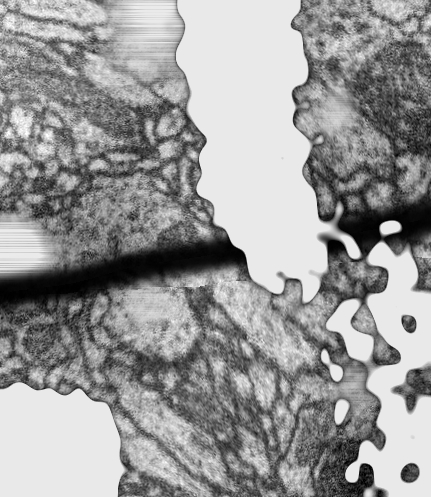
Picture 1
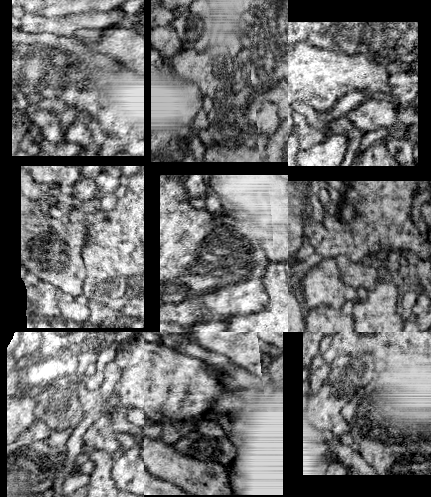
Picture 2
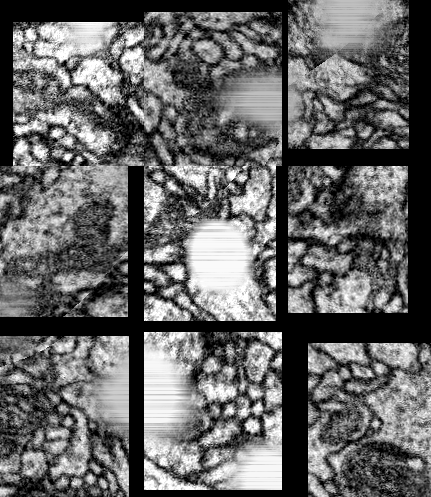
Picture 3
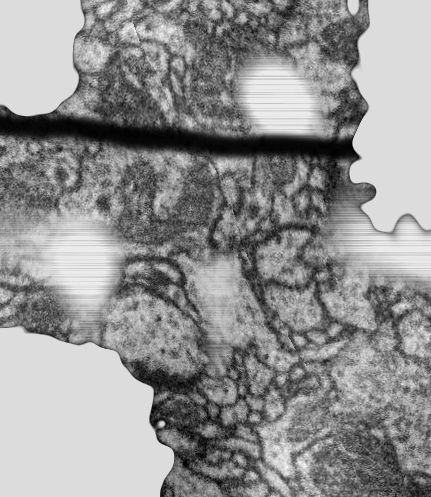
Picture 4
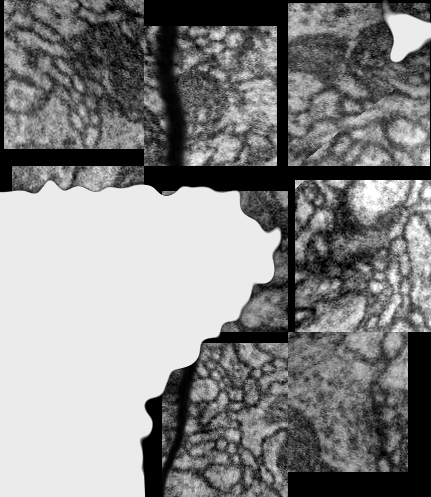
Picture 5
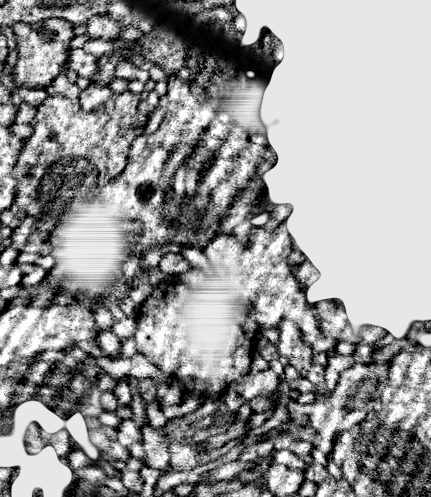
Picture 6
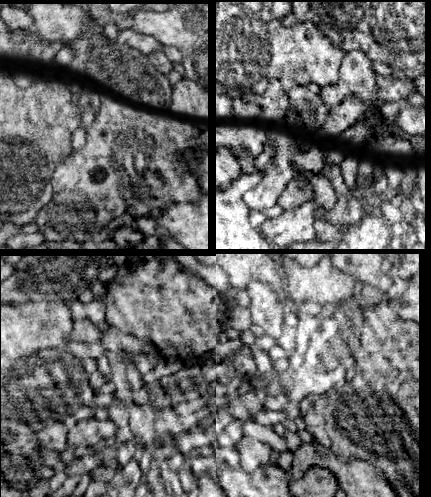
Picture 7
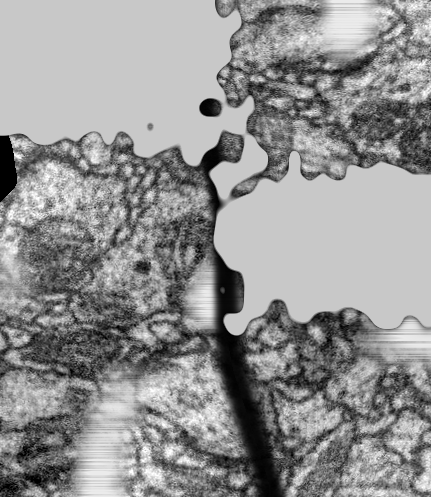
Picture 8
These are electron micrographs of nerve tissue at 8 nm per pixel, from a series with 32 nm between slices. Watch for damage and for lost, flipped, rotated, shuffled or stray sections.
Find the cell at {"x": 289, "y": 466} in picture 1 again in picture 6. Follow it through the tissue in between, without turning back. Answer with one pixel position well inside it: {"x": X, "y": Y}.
{"x": 361, "y": 389}

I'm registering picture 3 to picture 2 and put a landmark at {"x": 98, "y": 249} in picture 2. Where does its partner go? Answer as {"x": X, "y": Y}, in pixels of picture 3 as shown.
{"x": 22, "y": 223}

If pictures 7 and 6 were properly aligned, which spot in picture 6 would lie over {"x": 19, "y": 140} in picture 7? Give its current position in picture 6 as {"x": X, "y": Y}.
{"x": 78, "y": 157}

